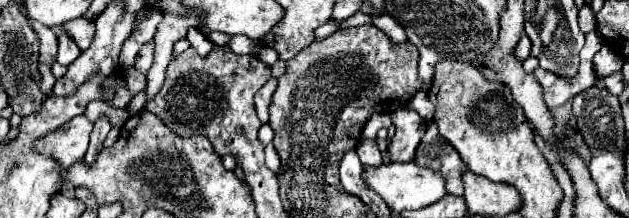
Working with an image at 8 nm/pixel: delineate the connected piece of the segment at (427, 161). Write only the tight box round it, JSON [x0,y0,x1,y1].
[415,123,467,195]

